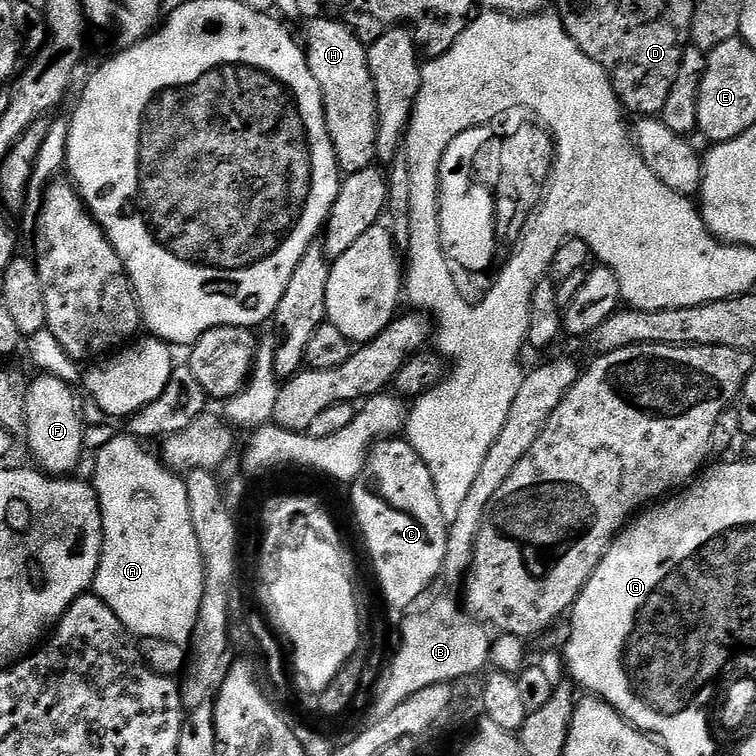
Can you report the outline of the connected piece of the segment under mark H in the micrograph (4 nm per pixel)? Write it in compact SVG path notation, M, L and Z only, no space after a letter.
M336 18L336 20L312 20L308 24L308 44L306 40L306 51L308 54L308 65L310 70L314 74L314 78L318 82L318 86L322 90L324 95L324 109L328 112L328 133L332 139L332 145L334 146L334 154L336 155L336 161L340 167L341 173L347 174L349 172L357 172L358 170L366 170L373 167L376 160L376 139L378 138L378 120L380 114L376 109L376 91L374 90L374 78L370 74L370 62L368 61L368 48L365 41L361 40L343 19Z

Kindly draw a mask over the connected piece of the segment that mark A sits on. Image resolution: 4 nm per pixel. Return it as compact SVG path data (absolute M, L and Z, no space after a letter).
M118 434L106 446L95 449L96 473L90 476L90 483L96 489L96 497L102 510L102 530L104 531L104 545L100 555L100 565L96 571L94 595L102 598L114 614L118 614L120 621L129 633L136 638L166 638L166 642L178 642L187 645L192 639L192 631L198 618L198 610L202 606L204 593L204 555L198 546L198 534L194 534L194 522L190 518L190 498L186 494L183 479L173 469L167 467L159 455L147 452L145 445L136 437L127 434Z

